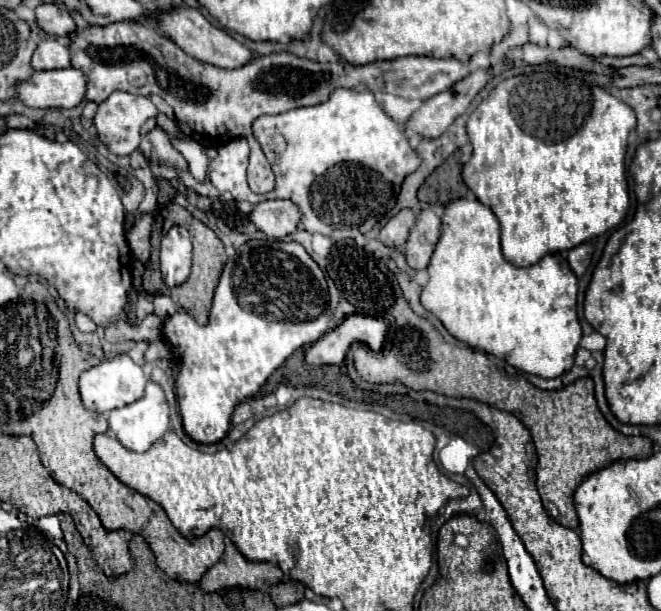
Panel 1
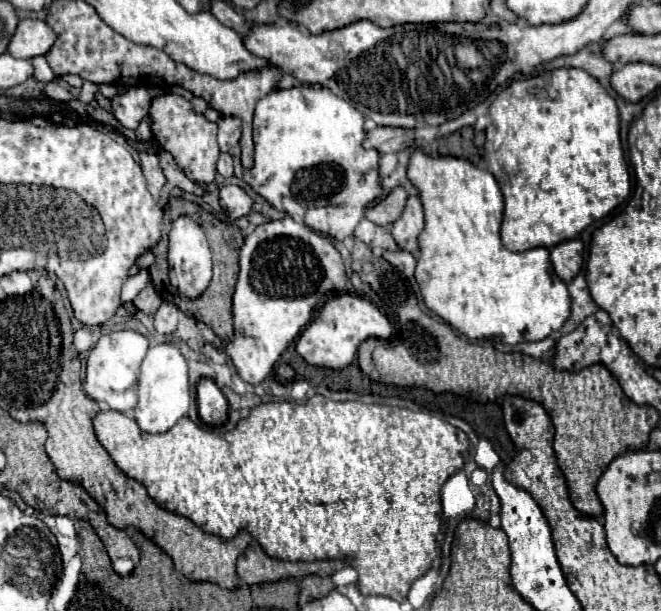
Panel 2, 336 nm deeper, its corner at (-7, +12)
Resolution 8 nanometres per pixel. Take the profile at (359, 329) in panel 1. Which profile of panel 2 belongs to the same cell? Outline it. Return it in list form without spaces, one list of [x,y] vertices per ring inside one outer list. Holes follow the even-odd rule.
[[[341,294],[337,298],[331,298],[319,310],[317,318],[303,330],[297,340],[297,352],[305,358],[305,362],[313,366],[341,370],[353,362],[361,342],[365,342],[367,338],[391,338],[394,333],[389,318],[371,300],[357,294]]]

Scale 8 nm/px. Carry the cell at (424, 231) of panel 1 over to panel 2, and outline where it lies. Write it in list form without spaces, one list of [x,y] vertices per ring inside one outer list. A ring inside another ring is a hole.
[[[409,196],[405,212],[391,226],[391,234],[401,250],[407,250],[413,256],[419,256],[419,234],[423,232],[423,228],[425,228],[423,204],[419,196]]]

